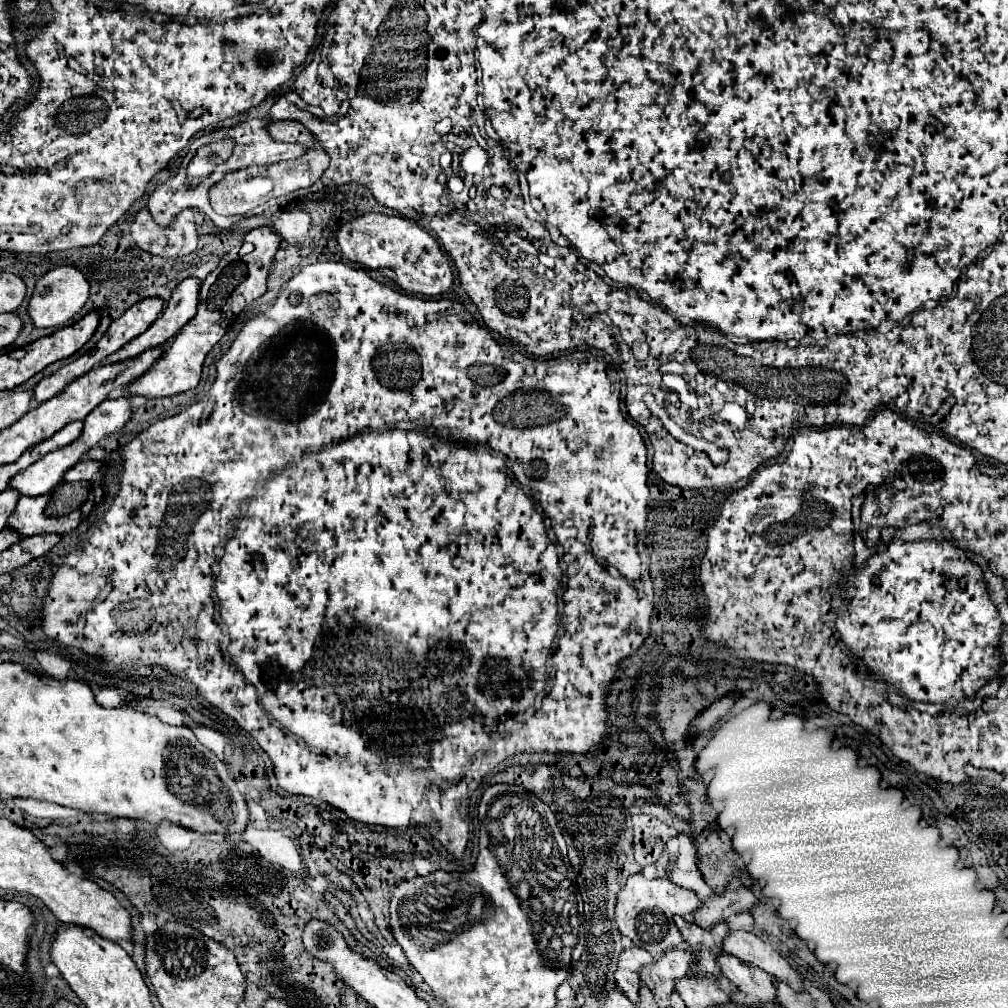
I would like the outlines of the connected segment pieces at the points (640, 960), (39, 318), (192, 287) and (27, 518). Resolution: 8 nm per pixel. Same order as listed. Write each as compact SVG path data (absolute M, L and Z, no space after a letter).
M631 946L625 948L619 954L619 962L617 962L617 970L615 970L615 986L631 1000L637 1002L639 996L639 968L653 962L651 954L645 952L643 948Z
M59 266L47 272L35 286L35 292L29 302L29 314L35 326L49 328L49 326L65 326L87 302L91 284L75 266Z
M185 278L177 288L173 290L173 296L167 300L165 310L161 316L145 330L145 334L139 334L131 342L127 342L117 354L111 354L111 358L105 358L101 364L109 362L121 362L139 356L143 350L161 346L167 340L171 340L185 322L189 322L197 314L197 302L199 302L199 288L201 280L199 278Z
M51 492L45 496L23 496L17 502L17 508L13 516L9 518L9 526L15 528L21 536L33 536L33 534L65 534L79 524L79 512L75 510L67 516L49 516L47 506L51 500Z

